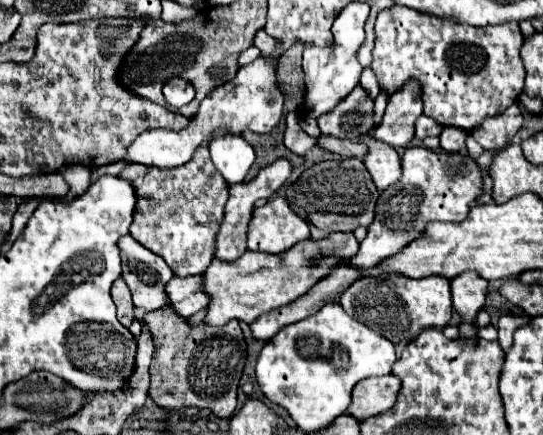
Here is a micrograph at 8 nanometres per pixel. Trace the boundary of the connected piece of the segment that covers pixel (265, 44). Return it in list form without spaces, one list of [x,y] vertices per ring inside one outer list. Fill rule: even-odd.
[[[259,31],[259,33],[255,35],[253,45],[261,49],[261,55],[263,55],[265,59],[271,59],[273,49],[277,49],[277,47],[279,47],[279,41],[277,41],[277,39],[273,39],[273,37],[269,37],[265,31]]]

